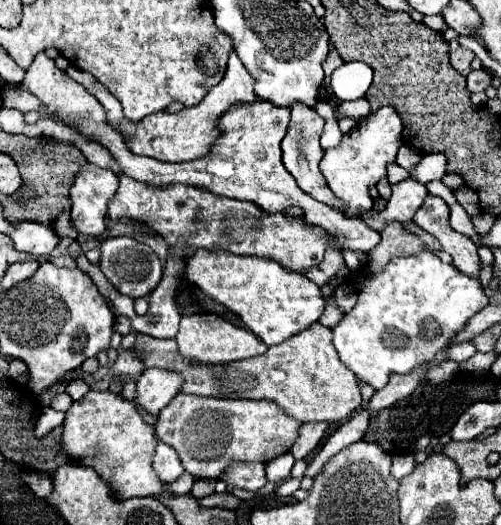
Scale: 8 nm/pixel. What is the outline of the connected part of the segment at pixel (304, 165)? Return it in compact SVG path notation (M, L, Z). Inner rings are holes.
M293 103L291 105L291 121L289 121L289 129L287 129L287 135L283 139L283 165L287 167L287 171L295 177L297 185L307 193L311 195L313 199L337 209L337 211L343 211L343 203L341 199L337 199L329 185L325 183L323 179L323 173L319 169L319 161L323 159L323 149L319 145L319 137L323 133L323 125L325 121L315 113L313 107L307 107L305 103Z

